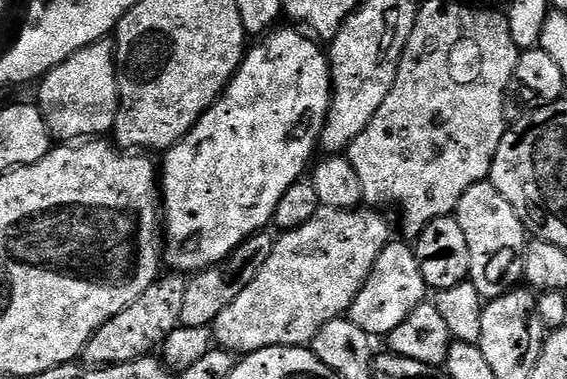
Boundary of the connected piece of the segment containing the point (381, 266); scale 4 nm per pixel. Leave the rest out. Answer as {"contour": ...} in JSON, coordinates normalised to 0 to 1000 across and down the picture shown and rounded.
{"contour":[[[704,631],[691,633],[679,662],[665,673],[665,694],[658,694],[651,736],[637,757],[630,789],[623,789],[616,818],[616,844],[661,894],[681,892],[684,879],[707,863],[718,834],[757,784],[750,736],[743,736],[743,704],[735,704],[732,660],[723,644],[709,641],[718,644]]]}

